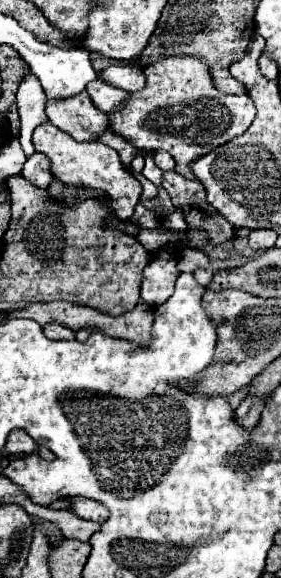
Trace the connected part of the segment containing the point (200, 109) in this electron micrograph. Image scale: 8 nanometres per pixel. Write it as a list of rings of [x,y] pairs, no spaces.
[[[169,55],[161,61],[155,61],[155,63],[147,65],[145,67],[145,79],[147,81],[145,81],[145,87],[141,91],[129,93],[127,101],[123,101],[123,105],[119,105],[119,109],[113,109],[111,113],[107,113],[109,123],[111,123],[111,131],[115,131],[115,135],[119,135],[119,137],[127,137],[127,141],[131,141],[131,145],[135,145],[139,151],[165,149],[177,161],[175,171],[181,173],[187,179],[195,179],[193,173],[187,169],[187,165],[193,159],[197,159],[199,155],[209,153],[211,149],[231,141],[233,137],[245,133],[245,129],[255,119],[255,105],[253,105],[251,97],[247,97],[247,93],[243,93],[243,95],[223,95],[213,85],[213,77],[211,77],[209,67],[207,67],[203,57],[195,57],[195,55],[175,57],[175,55]]]

